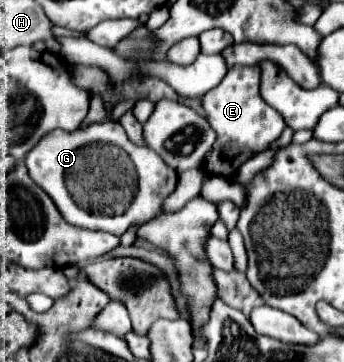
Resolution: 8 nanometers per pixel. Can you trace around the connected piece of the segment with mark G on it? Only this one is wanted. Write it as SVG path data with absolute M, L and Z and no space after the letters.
M107 120L75 132L49 132L25 158L29 176L41 186L63 218L79 228L121 236L131 224L143 224L161 212L161 200L177 186L177 172L151 148L133 144L119 122Z

